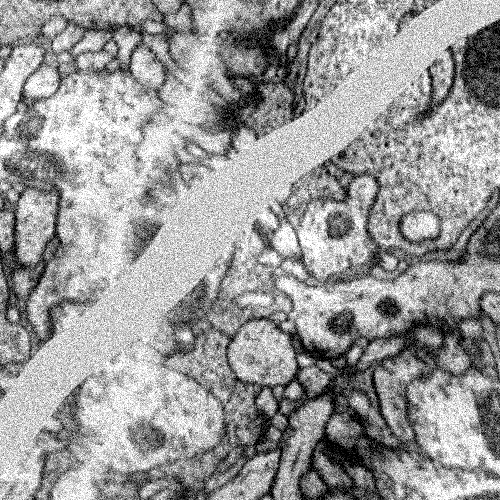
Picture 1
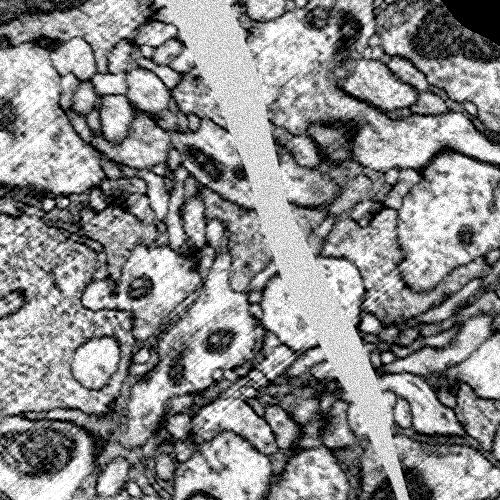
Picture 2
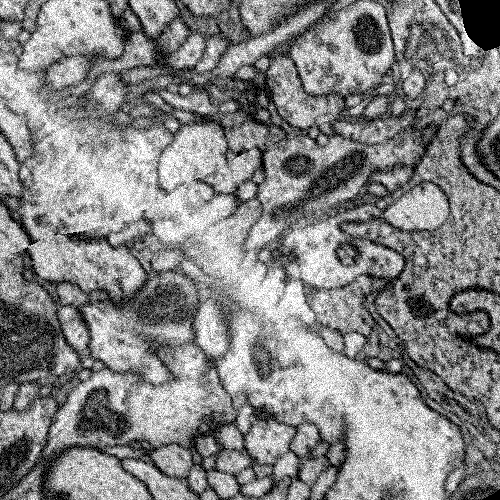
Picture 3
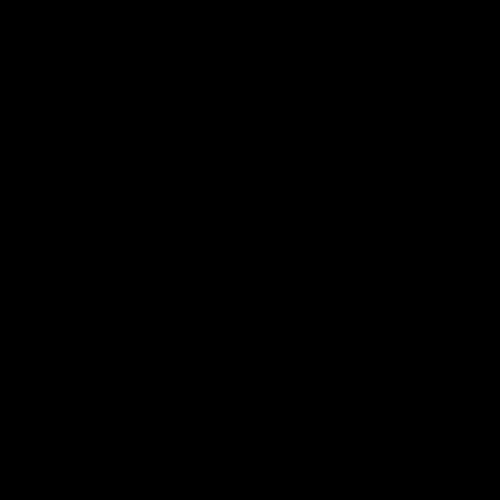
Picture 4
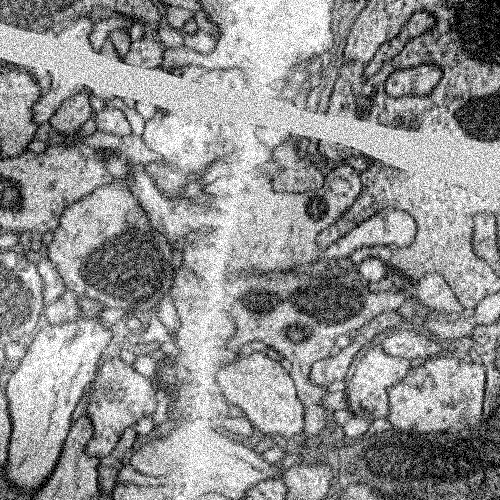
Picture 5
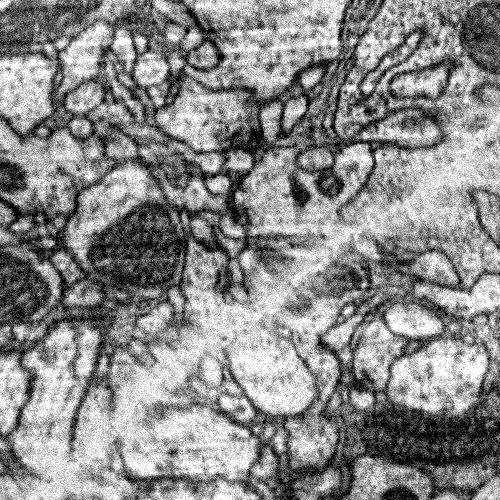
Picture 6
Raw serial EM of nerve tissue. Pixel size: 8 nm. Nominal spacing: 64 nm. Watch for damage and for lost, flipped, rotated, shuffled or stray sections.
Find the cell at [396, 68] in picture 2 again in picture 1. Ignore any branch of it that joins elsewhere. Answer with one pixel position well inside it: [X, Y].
[3, 233]

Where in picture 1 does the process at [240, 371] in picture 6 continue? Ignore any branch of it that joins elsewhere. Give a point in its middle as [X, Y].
[261, 355]

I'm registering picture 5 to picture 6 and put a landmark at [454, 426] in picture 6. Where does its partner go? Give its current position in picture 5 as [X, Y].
[456, 440]

